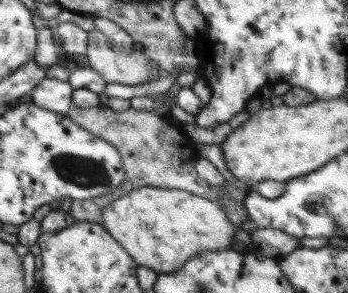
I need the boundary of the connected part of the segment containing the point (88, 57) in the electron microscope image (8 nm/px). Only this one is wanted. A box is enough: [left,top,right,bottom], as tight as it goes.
[82,28,165,87]

